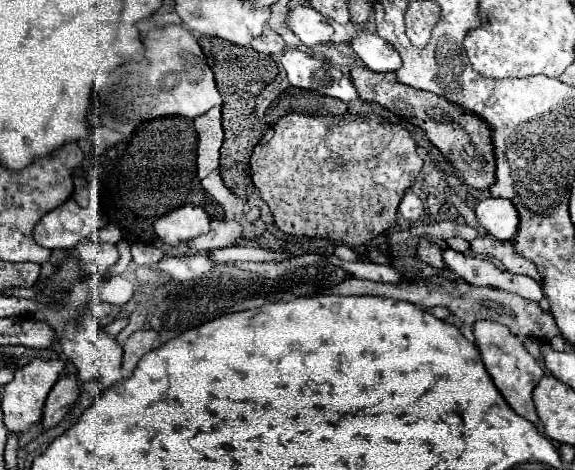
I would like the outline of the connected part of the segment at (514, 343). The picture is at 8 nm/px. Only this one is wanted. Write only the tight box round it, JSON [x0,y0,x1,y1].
[473,321,545,423]

